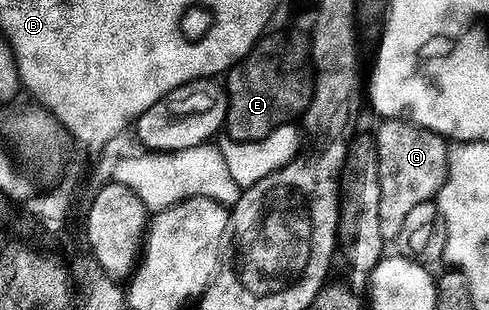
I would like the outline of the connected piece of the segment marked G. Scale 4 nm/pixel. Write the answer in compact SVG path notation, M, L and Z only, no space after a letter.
M384 119L374 129L378 147L378 183L381 187L379 198L379 226L385 243L397 240L402 231L406 215L410 215L418 203L433 200L439 193L448 174L449 142L440 134L414 125L411 121Z

